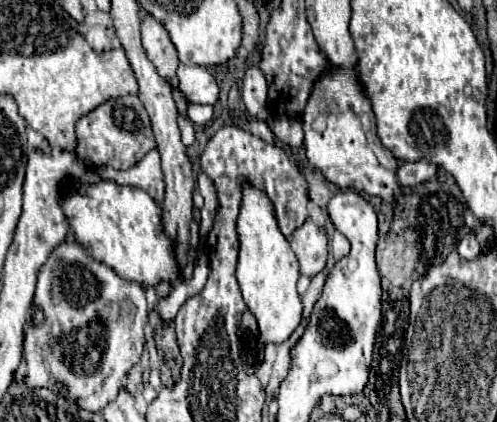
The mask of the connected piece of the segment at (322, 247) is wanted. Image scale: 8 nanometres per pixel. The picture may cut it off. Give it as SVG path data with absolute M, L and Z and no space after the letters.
M310 217L290 235L290 245L298 257L302 275L314 277L324 269L328 257L326 229L316 225Z

